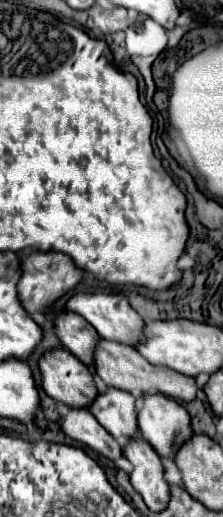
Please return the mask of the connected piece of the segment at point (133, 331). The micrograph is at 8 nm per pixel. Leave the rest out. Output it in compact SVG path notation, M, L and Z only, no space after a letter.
M71 294L67 310L83 316L99 336L121 344L135 344L141 336L143 318L129 306L123 294Z

